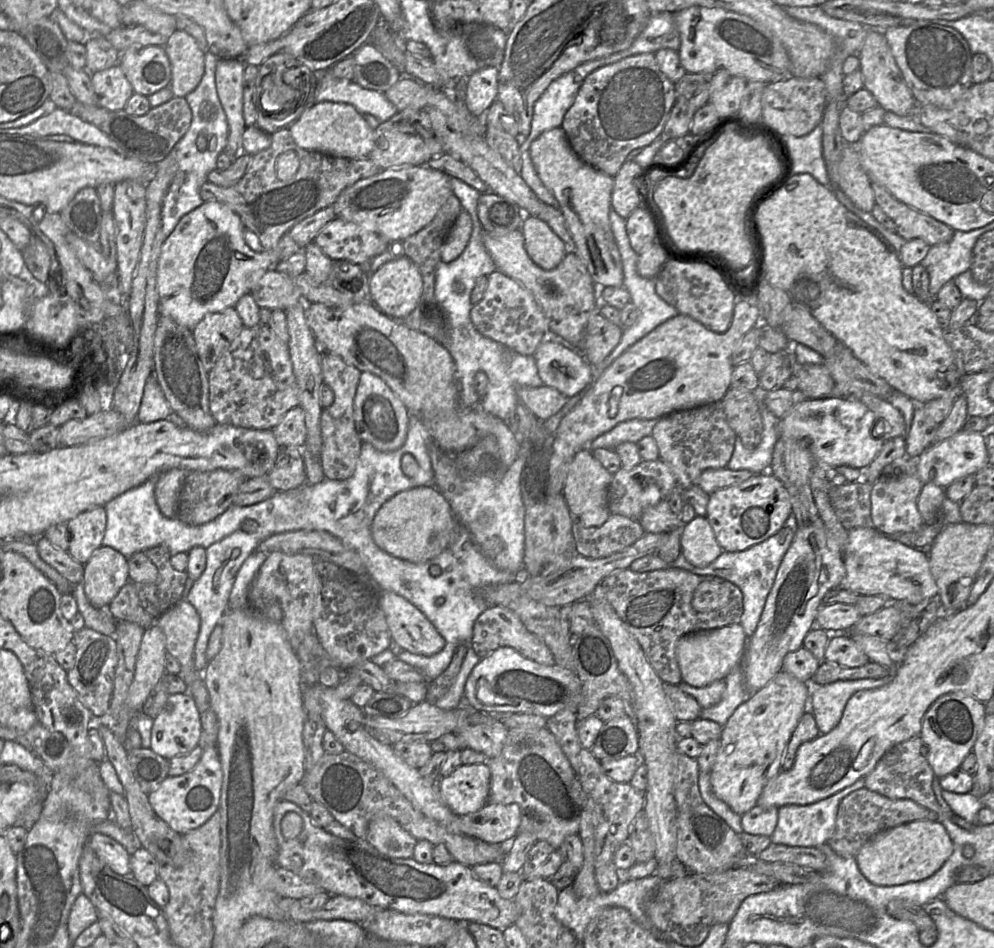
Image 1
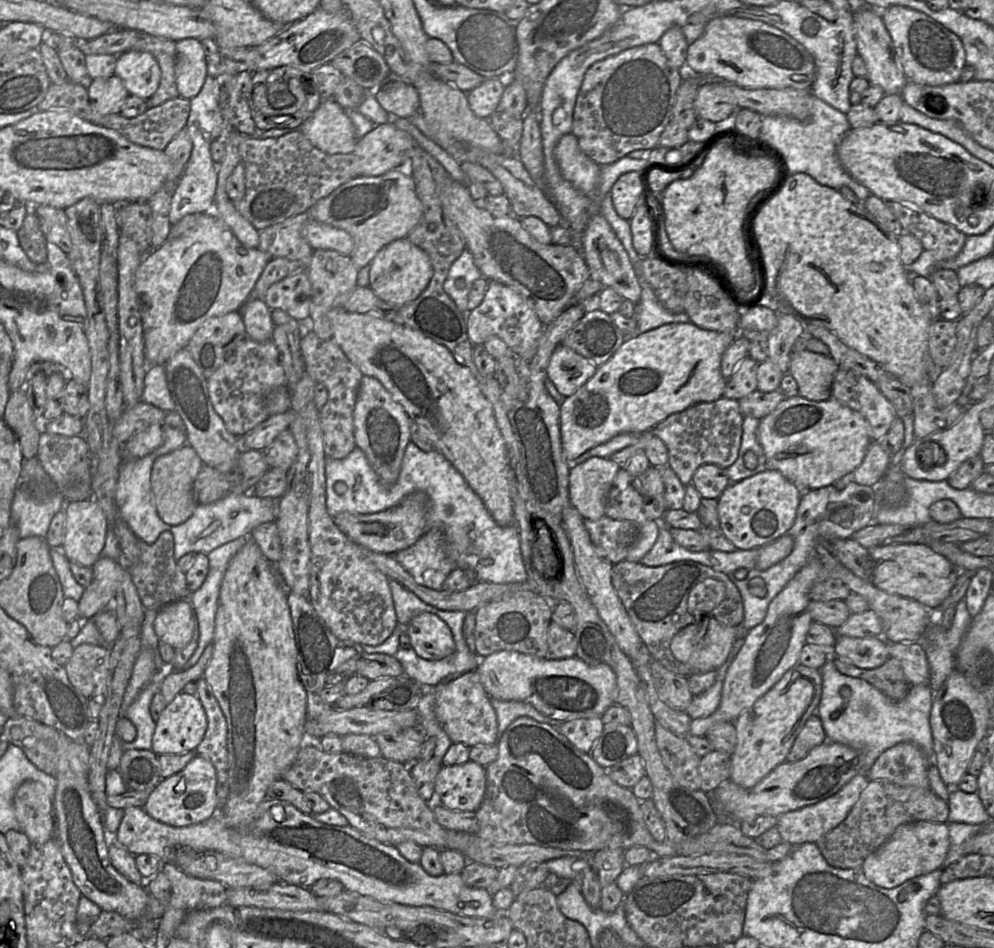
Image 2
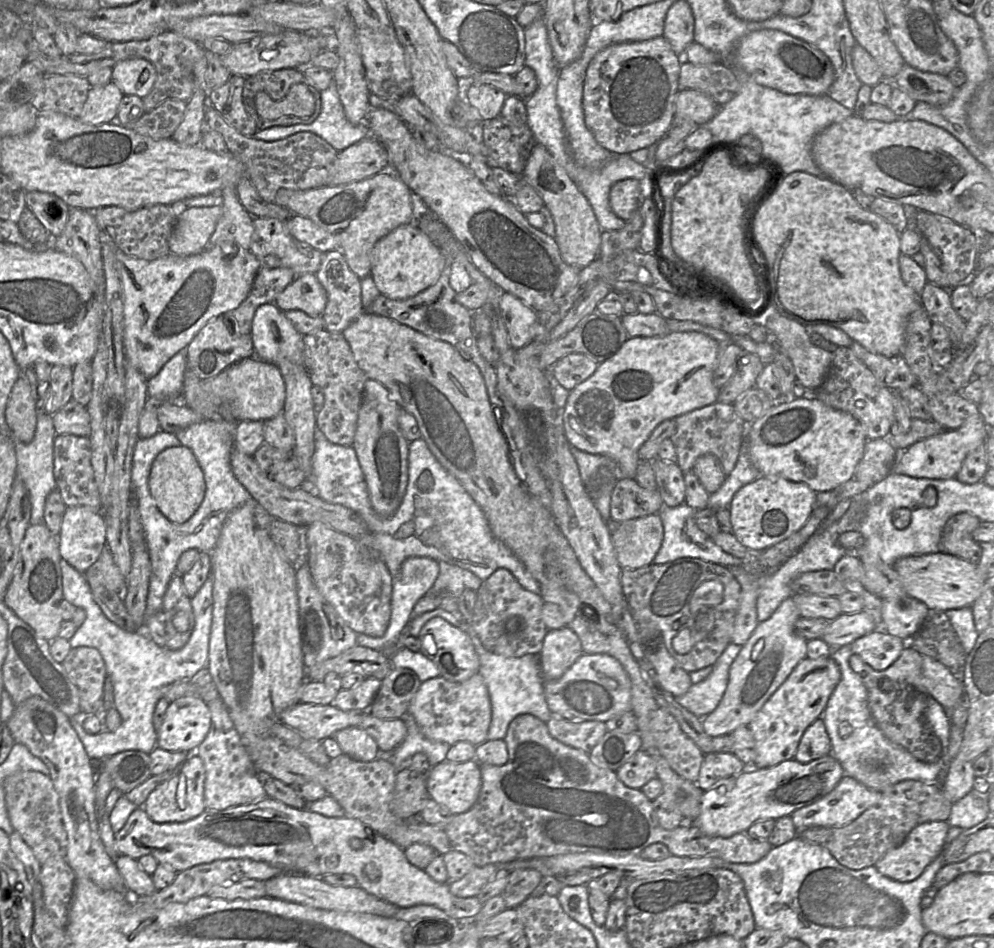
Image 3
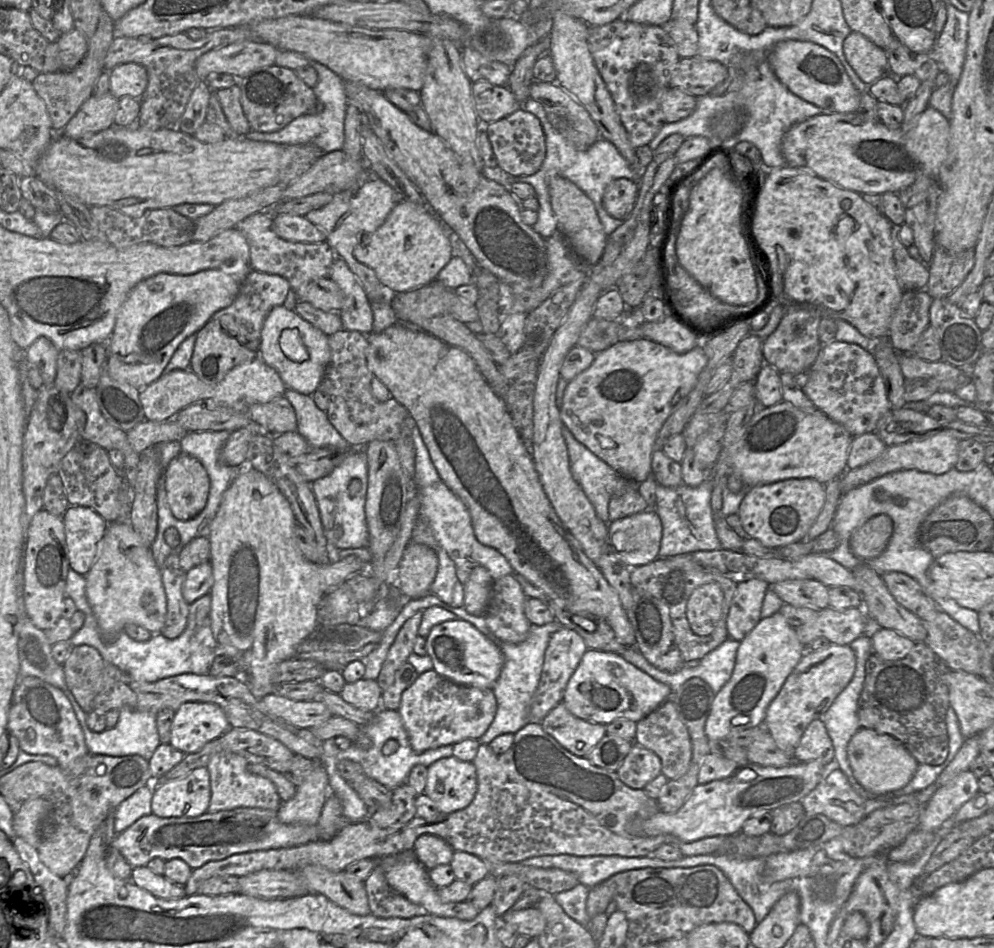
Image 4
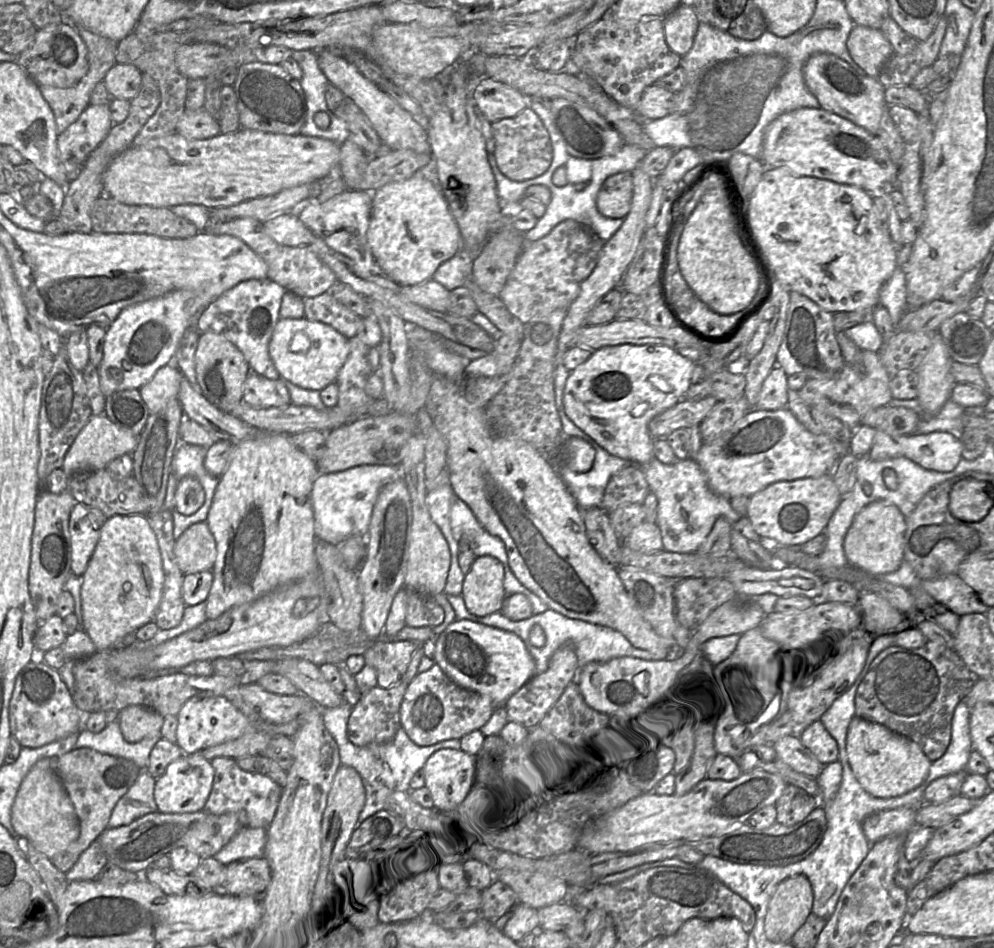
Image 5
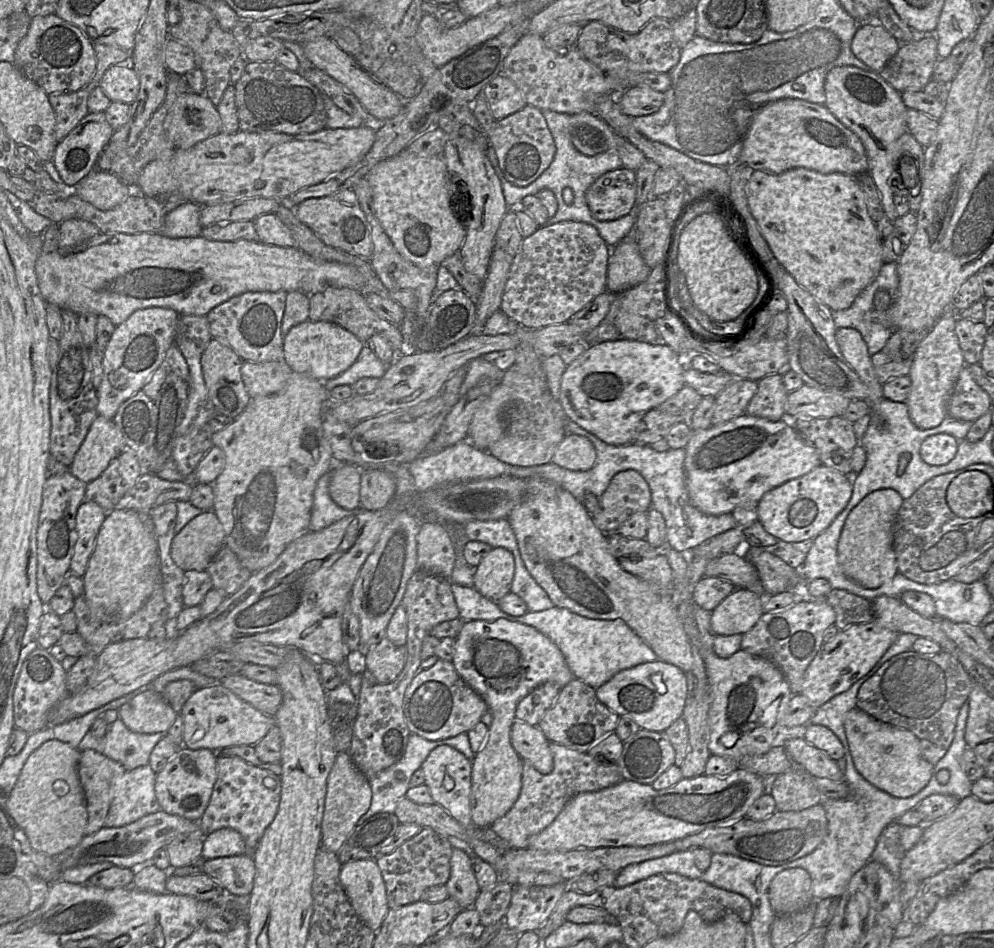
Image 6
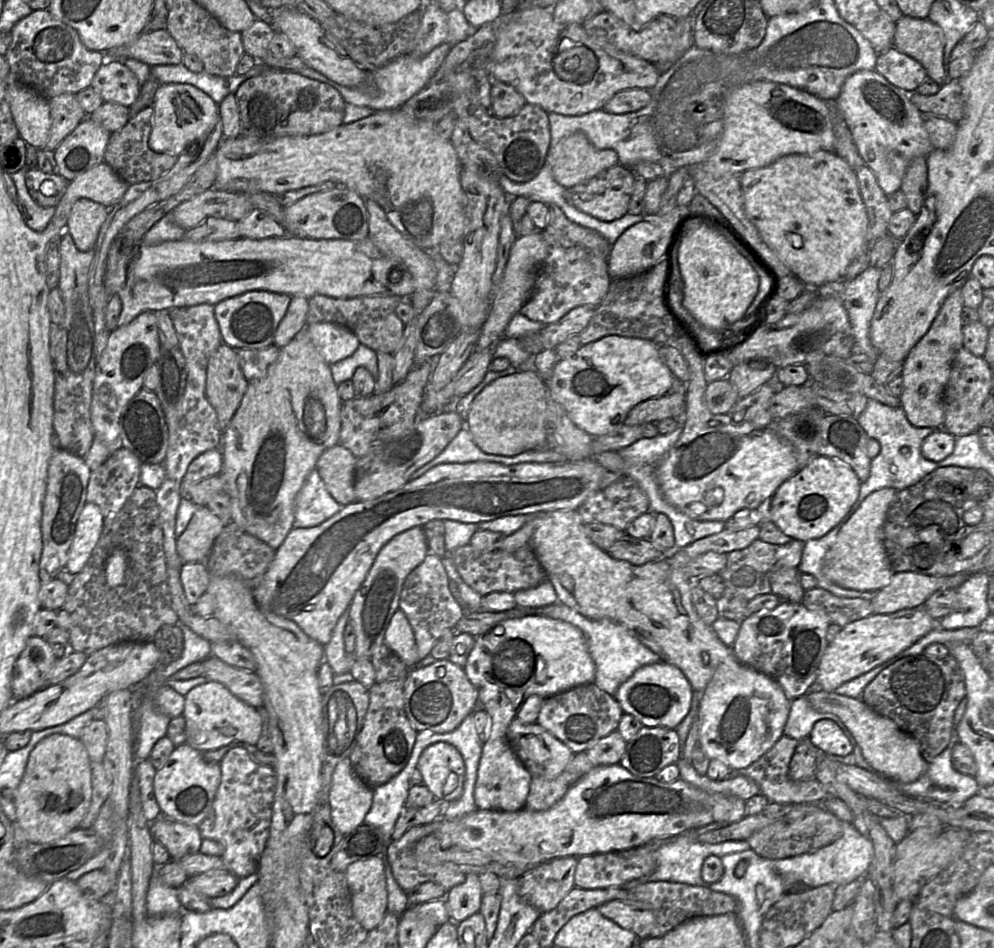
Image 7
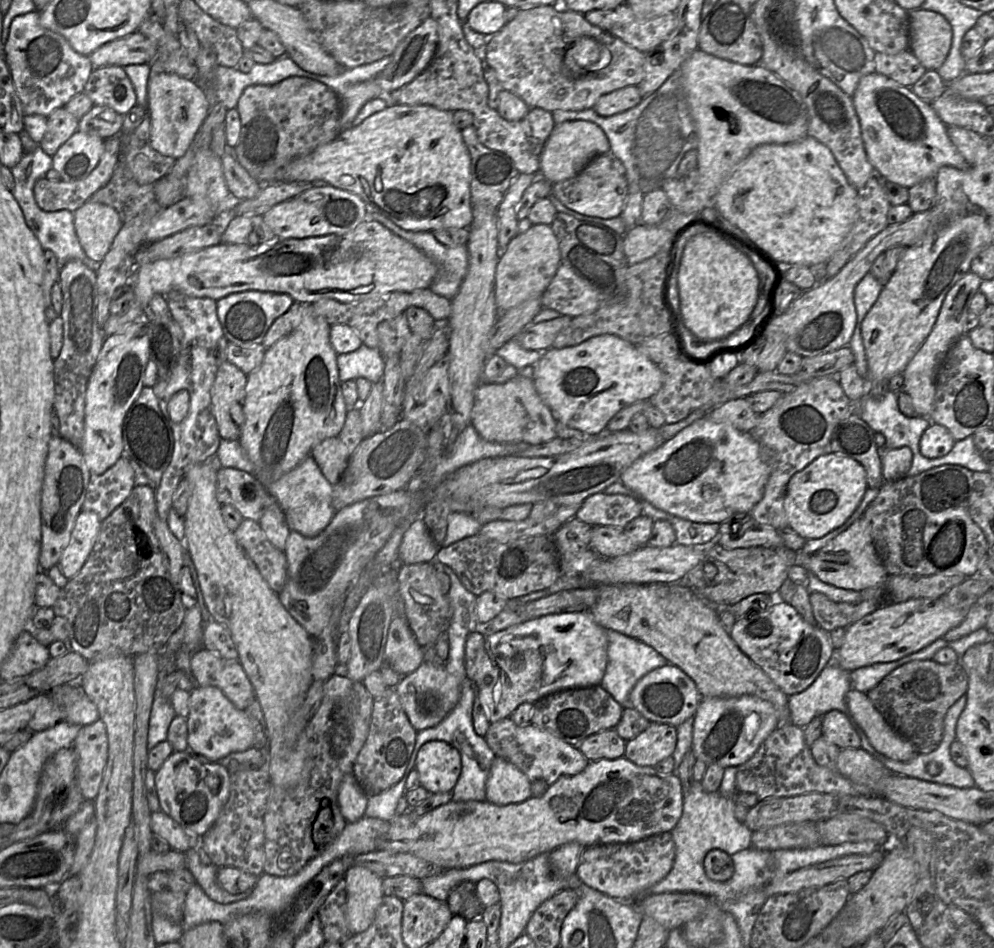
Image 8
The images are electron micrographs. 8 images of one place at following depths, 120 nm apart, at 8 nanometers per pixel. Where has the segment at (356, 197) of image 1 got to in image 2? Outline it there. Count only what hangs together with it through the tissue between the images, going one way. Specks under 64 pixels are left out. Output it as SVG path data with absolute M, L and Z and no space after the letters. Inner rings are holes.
M401 170L380 176L357 176L318 200L308 211L310 218L345 230L354 240L351 258L360 269L371 263L387 244L402 238L419 223L423 205L417 196L414 179Z

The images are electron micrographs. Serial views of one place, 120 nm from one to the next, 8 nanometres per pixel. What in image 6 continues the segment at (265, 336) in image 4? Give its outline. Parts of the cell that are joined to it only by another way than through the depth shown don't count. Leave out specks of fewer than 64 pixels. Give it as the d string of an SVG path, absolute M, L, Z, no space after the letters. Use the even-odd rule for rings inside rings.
M308 319L292 327L283 337L284 360L293 372L326 381L347 370L356 361L363 345L353 333L336 323Z

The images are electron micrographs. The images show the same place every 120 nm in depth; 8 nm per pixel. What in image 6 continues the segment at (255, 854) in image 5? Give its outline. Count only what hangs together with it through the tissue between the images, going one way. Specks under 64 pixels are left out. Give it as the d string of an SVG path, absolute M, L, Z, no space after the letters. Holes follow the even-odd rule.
M221 828L206 834L201 857L212 859L240 854L249 854L241 834L232 828Z

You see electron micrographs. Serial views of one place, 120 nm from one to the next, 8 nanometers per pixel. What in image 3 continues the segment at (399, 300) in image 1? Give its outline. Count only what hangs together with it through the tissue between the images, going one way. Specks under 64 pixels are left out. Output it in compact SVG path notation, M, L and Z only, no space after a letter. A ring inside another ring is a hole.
M415 222L401 225L381 238L370 251L371 276L380 294L395 300L411 298L435 284L443 267L438 246Z

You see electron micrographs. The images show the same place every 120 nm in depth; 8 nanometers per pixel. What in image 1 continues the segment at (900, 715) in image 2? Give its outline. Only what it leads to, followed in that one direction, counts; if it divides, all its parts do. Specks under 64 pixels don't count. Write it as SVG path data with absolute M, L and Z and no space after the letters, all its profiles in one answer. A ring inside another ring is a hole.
M890 672L881 678L838 680L825 685L810 684L808 710L815 718L820 734L827 734L837 726L848 699L856 691L882 687L892 678L893 672Z

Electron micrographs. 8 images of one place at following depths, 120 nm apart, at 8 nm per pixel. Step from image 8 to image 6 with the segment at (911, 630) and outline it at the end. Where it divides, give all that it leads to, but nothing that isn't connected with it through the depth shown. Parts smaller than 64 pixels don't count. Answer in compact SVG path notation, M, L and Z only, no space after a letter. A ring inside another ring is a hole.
M874 619L868 623L853 624L839 630L828 642L824 642L815 658L807 667L800 694L811 700L816 707L824 705L834 696L848 690L857 680L866 675L896 640L899 633L880 626Z

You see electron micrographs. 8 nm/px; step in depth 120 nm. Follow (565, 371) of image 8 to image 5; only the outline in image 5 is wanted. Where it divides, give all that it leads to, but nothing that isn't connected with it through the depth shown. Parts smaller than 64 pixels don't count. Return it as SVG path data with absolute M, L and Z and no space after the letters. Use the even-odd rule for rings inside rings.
M666 345L604 346L569 372L563 409L578 428L608 453L642 467L654 458L655 440L649 433L649 422L684 399L696 369L696 364Z

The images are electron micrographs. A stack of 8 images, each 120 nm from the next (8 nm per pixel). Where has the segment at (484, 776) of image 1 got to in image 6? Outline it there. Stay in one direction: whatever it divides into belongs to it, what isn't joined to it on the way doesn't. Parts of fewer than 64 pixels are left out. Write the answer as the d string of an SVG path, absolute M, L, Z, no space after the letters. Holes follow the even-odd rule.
M440 745L429 753L420 769L424 775L424 785L428 787L434 803L445 809L462 826L467 829L474 827L470 810L472 761L449 745Z

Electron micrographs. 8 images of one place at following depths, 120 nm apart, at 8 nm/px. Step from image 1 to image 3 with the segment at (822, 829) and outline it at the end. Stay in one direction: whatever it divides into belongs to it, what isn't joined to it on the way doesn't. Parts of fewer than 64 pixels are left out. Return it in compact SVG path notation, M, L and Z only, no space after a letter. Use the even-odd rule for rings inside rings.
M844 775L831 792L818 801L797 809L790 817L797 830L797 836L799 832L813 826L842 827L848 825L865 810L874 806L881 797L881 792L870 789L856 779Z

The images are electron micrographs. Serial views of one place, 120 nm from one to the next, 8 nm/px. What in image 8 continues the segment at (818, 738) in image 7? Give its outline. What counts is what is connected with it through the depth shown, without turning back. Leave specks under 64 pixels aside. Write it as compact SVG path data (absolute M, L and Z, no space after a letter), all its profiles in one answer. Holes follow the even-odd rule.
M832 710L824 715L822 736L839 749L861 748L861 738L850 718L839 710Z

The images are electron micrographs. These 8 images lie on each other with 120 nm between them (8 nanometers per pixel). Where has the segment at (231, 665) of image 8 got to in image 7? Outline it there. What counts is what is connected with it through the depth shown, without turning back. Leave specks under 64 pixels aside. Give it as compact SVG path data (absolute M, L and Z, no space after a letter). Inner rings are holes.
M214 655L203 661L204 677L223 684L238 699L255 707L264 707L264 688L259 676L252 671L232 667Z

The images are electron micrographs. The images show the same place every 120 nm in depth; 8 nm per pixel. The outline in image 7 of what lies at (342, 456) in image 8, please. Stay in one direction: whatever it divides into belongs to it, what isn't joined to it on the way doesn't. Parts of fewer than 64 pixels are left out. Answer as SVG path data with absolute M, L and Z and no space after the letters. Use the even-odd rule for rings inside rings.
M339 443L326 449L317 461L316 468L326 489L341 506L356 501L356 461L356 457Z

